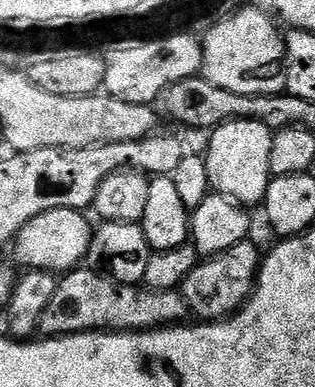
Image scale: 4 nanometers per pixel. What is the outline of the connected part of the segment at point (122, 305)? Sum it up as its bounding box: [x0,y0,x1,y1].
[40,267,189,338]

